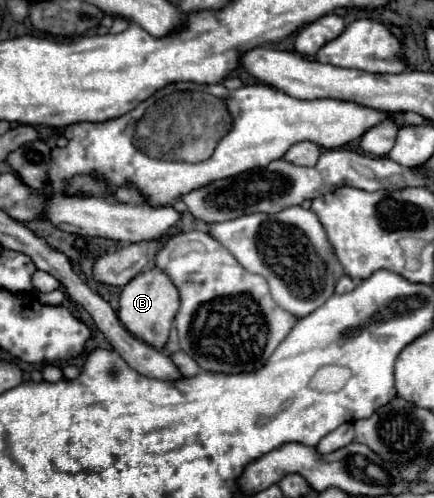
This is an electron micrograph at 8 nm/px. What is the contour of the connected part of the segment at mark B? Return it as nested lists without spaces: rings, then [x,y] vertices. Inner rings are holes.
[[[149,269],[139,273],[133,281],[129,281],[119,295],[119,321],[141,341],[155,349],[163,349],[169,337],[169,329],[173,325],[175,313],[179,309],[179,293],[163,271]]]

